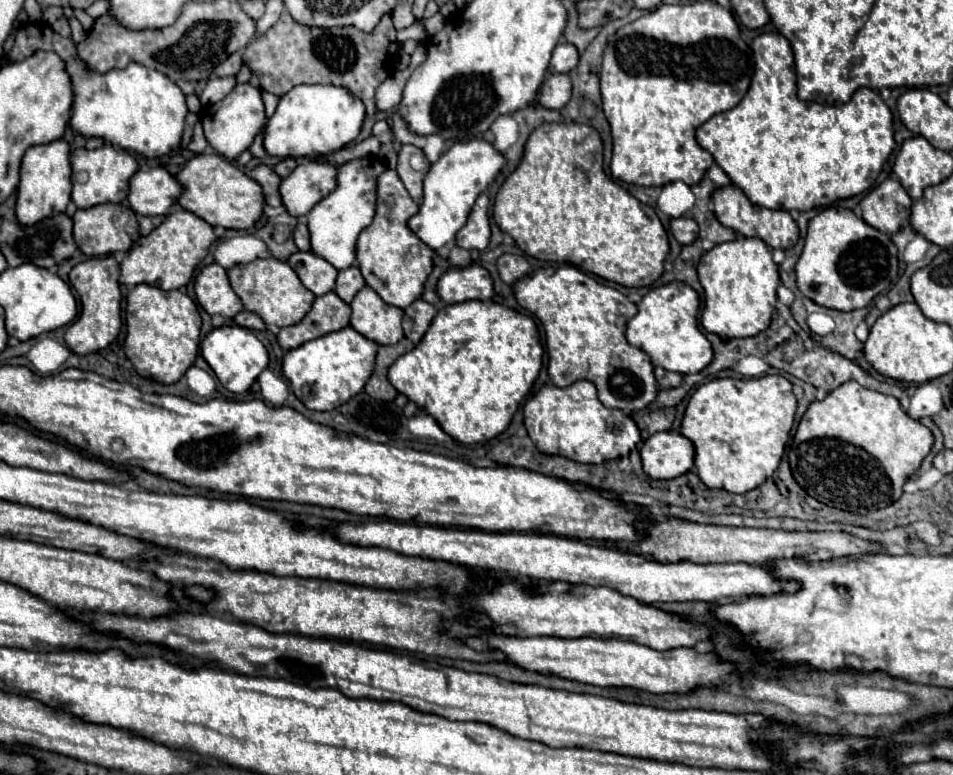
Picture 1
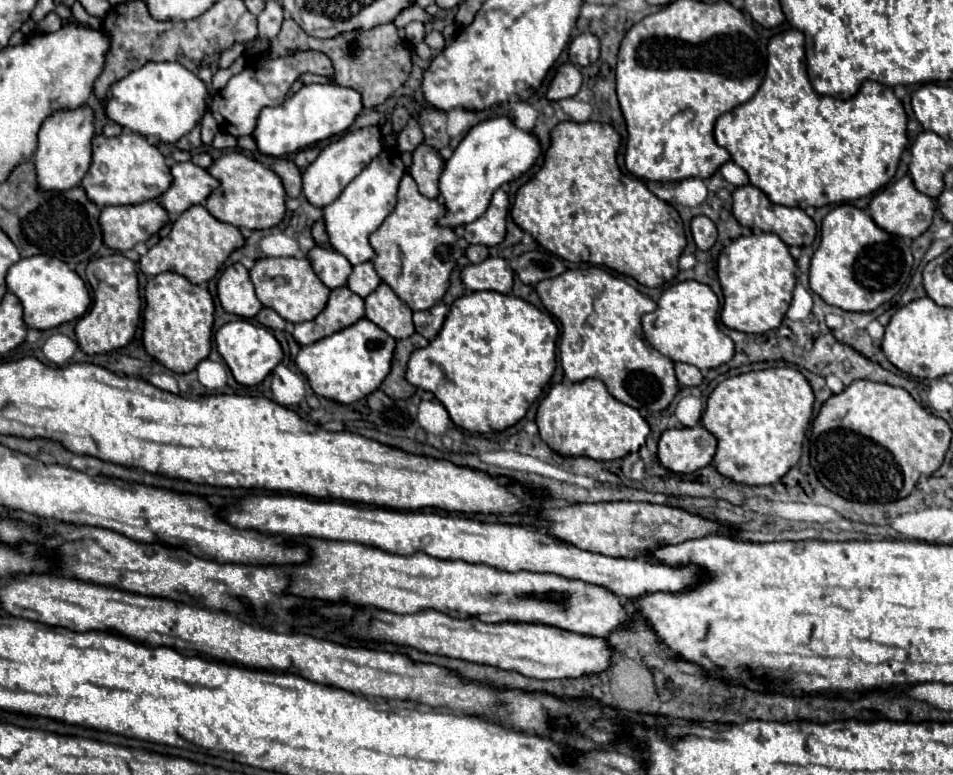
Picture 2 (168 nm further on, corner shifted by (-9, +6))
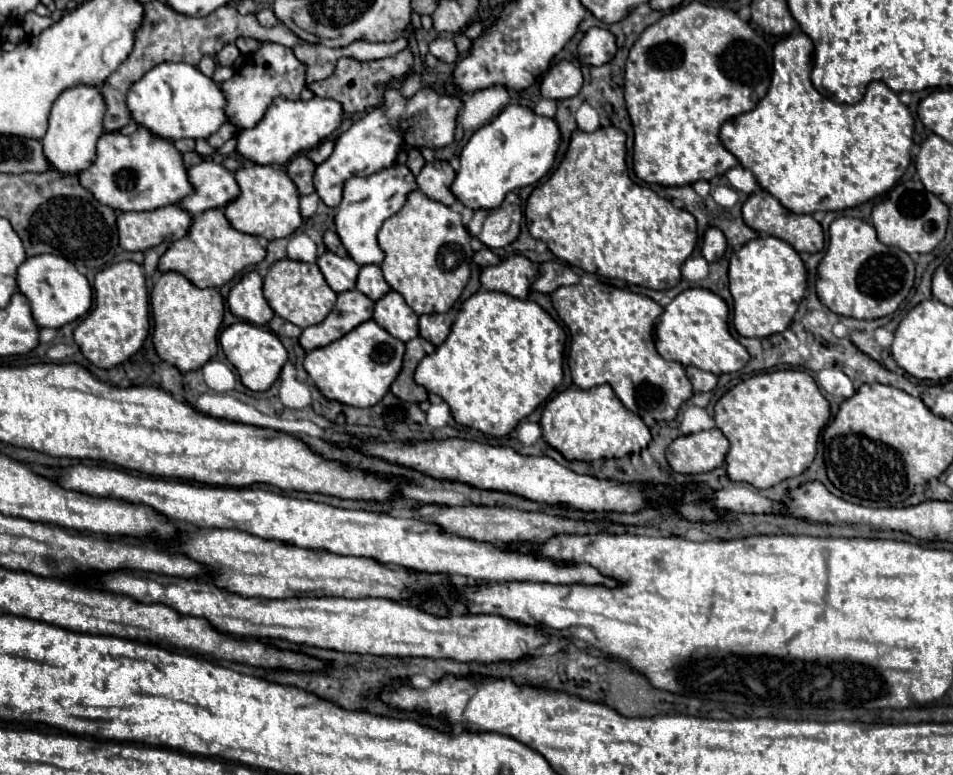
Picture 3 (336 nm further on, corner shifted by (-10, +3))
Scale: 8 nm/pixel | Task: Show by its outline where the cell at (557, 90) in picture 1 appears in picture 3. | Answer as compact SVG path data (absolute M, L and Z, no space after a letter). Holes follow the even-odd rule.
M557 61L549 67L541 81L541 95L545 99L569 99L579 93L583 85L583 75L571 61Z

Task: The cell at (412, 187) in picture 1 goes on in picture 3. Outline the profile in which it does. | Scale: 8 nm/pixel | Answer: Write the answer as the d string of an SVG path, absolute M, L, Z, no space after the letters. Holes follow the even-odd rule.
M445 161L427 163L417 175L419 191L425 193L433 201L441 201L445 205L453 205L457 199L451 193L451 183L455 179L455 169Z

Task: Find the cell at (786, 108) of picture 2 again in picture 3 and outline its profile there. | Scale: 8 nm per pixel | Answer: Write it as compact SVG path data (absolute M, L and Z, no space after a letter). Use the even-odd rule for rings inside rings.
M805 33L789 35L773 49L773 77L767 95L753 111L733 117L721 127L723 145L739 159L741 167L749 169L757 183L781 201L793 213L843 211L857 207L885 191L889 191L907 171L913 145L913 115L883 81L873 81L867 87L863 101L855 105L835 103L817 93L811 83L811 53L813 43Z

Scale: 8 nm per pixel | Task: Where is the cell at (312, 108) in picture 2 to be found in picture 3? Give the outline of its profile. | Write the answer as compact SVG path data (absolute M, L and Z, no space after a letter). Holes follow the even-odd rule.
M279 97L271 103L265 117L253 129L243 129L237 135L237 153L257 165L285 165L293 155L309 151L329 137L341 125L341 117L343 109L333 99L313 97L309 101L289 101Z

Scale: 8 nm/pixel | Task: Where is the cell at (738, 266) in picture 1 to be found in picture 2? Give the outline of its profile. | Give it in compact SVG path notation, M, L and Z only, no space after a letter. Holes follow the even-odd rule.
M776 234L740 236L720 252L718 280L724 294L720 310L722 324L738 332L764 334L782 324L796 284L796 262Z

